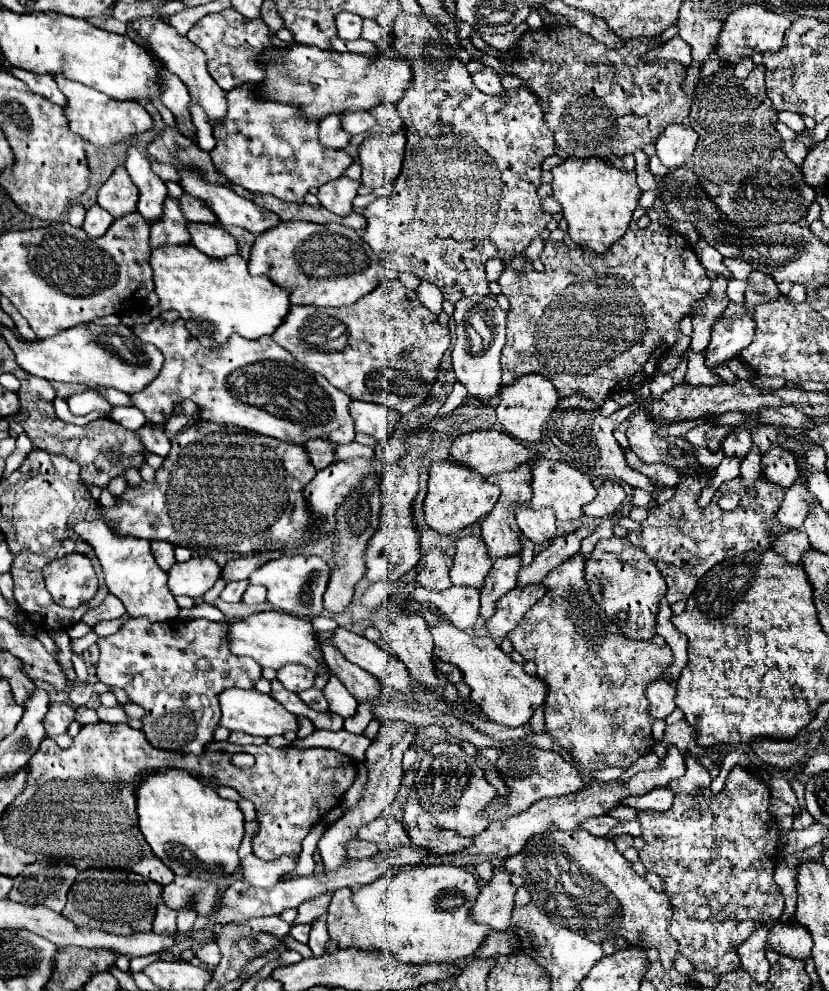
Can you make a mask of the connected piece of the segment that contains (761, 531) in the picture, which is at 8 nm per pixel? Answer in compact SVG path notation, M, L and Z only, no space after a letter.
M704 470L700 476L682 476L682 482L676 486L676 494L666 504L658 504L648 518L640 524L642 532L630 532L628 540L634 546L640 546L652 562L658 566L660 574L668 584L666 600L670 604L678 600L688 600L696 582L708 572L716 562L722 562L728 556L736 556L748 550L768 550L772 548L772 536L768 530L784 530L780 522L776 522L776 510L780 508L784 488L768 486L762 478L756 482L758 498L750 498L742 488L742 480L736 478L726 484L728 490L740 490L740 504L732 512L724 512L716 502L720 500L720 490L716 492L710 506L700 508L698 496L714 478L714 470Z

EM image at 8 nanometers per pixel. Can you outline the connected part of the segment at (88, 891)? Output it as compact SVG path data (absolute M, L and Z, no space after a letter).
M90 868L81 871L76 882L70 886L62 916L76 922L76 926L100 926L100 930L112 930L114 934L130 934L130 930L152 930L156 904L162 900L160 894L162 886L156 886L156 882L150 882L148 878L142 878L138 874L124 870Z

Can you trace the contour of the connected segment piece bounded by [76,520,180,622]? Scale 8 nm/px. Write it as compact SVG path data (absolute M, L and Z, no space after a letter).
M94 520L94 522L80 522L76 526L76 532L84 542L88 542L104 570L106 586L110 594L122 600L126 612L130 618L140 618L146 616L150 622L164 622L164 620L174 620L178 618L180 606L176 604L174 596L168 592L166 586L166 572L156 564L150 542L140 540L140 538L116 538L112 536L112 530L106 522Z

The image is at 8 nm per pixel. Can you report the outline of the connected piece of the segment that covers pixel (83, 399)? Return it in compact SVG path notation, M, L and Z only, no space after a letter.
M88 390L88 392L82 392L82 394L70 396L68 406L70 406L70 412L74 416L86 416L90 412L108 414L108 410L114 408L98 390Z

